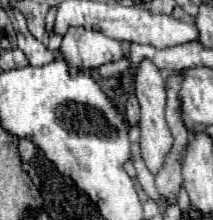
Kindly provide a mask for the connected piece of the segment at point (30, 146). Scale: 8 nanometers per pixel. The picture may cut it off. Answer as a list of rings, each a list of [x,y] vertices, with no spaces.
[[[27,138],[19,140],[18,150],[22,162],[29,162],[36,153],[36,146]]]

